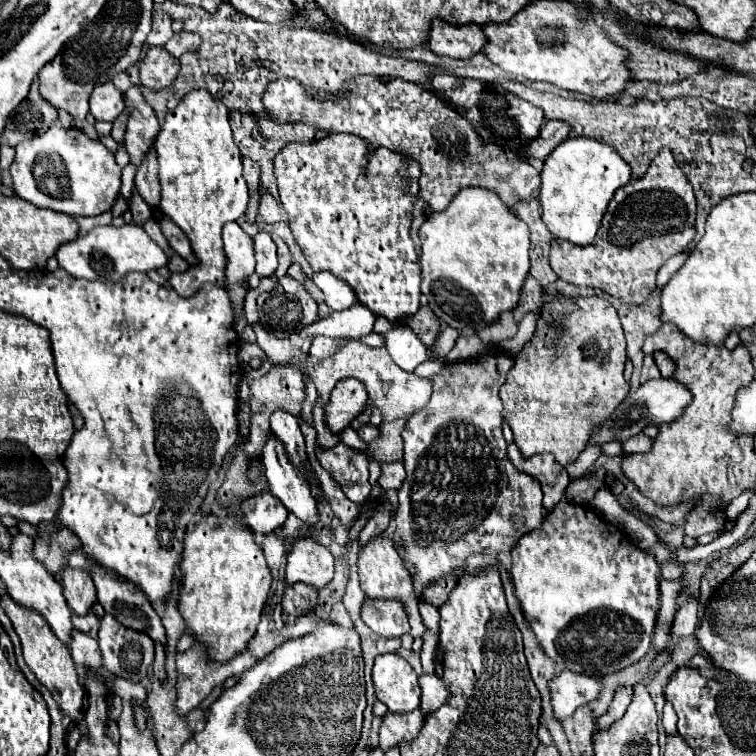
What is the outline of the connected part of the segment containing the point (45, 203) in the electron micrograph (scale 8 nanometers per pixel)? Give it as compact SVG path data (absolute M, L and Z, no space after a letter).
M54 124L46 134L38 138L20 142L16 146L16 158L10 166L10 174L16 196L32 202L38 208L50 208L70 216L98 216L102 212L108 212L120 192L120 168L114 162L114 154L108 152L100 140L94 142L82 130L66 130L60 124Z

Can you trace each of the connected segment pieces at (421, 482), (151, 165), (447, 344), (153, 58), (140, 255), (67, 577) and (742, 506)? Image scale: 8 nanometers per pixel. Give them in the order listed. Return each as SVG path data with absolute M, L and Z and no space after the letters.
M492 350L474 360L444 364L440 374L432 376L434 390L430 402L424 410L408 418L402 432L406 480L398 490L394 542L406 566L412 568L414 590L418 596L426 584L446 576L452 568L462 566L470 554L486 548L494 552L510 552L520 536L542 524L540 484L512 466L502 436L502 404L498 390L512 368L512 356Z
M154 146L146 152L144 160L138 166L138 172L136 172L136 190L146 200L146 204L158 206L158 200L160 200L160 182L158 182L158 158L156 158L156 148Z
M450 327L444 328L440 336L438 336L436 344L430 348L430 350L432 350L432 354L438 354L438 356L446 356L446 354L448 354L455 346L458 337L458 330Z
M150 48L140 62L140 84L148 90L164 90L174 84L180 64L164 48Z
M126 224L122 228L116 226L96 226L86 236L76 238L68 244L60 244L56 250L56 260L60 268L76 278L100 280L100 282L118 282L128 272L148 272L158 270L168 262L164 250L136 224Z
M64 566L56 574L56 580L62 584L64 598L76 614L80 614L80 616L86 614L92 608L92 604L96 602L94 582L86 570Z
M746 492L746 494L742 494L742 496L738 496L738 498L734 498L728 506L726 506L726 512L724 512L724 524L732 524L746 508L748 508L748 500L750 500L750 492Z

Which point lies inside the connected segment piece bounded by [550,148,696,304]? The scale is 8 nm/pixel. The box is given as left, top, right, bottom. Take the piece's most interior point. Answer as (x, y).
(652, 218)

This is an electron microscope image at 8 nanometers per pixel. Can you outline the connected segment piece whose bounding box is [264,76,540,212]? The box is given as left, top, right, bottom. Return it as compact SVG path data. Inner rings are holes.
M358 76L344 86L340 96L320 98L298 80L278 78L268 84L264 92L264 106L270 116L280 122L304 120L328 132L360 136L368 142L368 148L384 146L392 152L418 160L422 168L420 196L434 212L444 210L458 190L468 186L480 186L496 192L508 208L520 200L528 200L540 188L540 172L536 168L516 156L508 156L494 144L484 144L456 108L444 104L444 100L420 84L398 78L382 82L378 76Z

